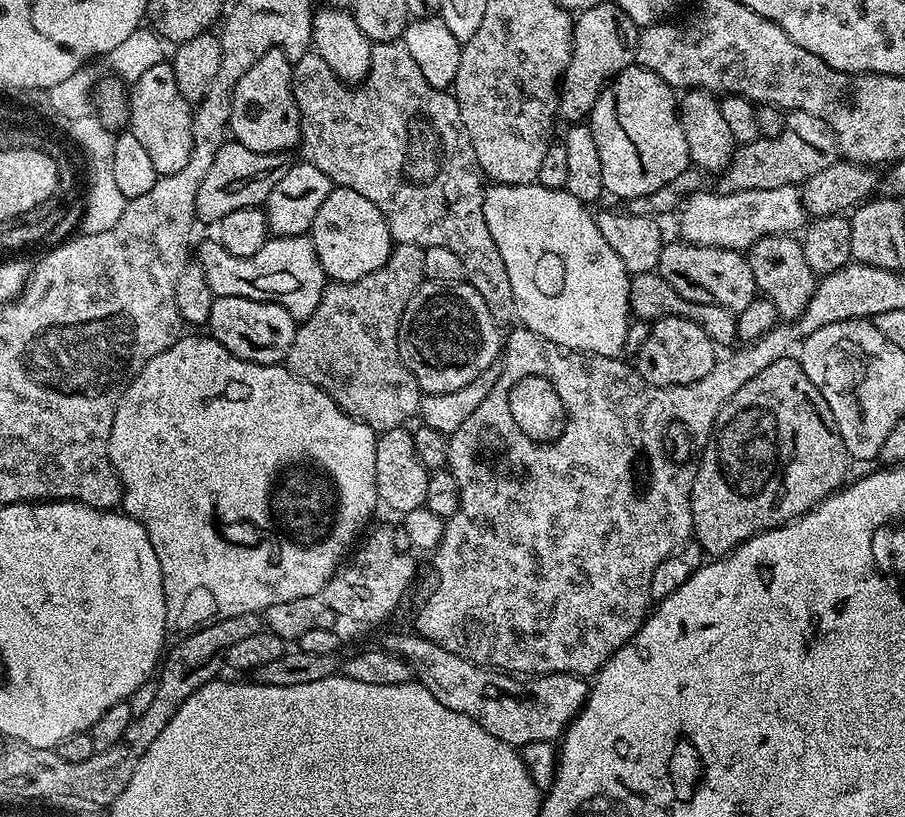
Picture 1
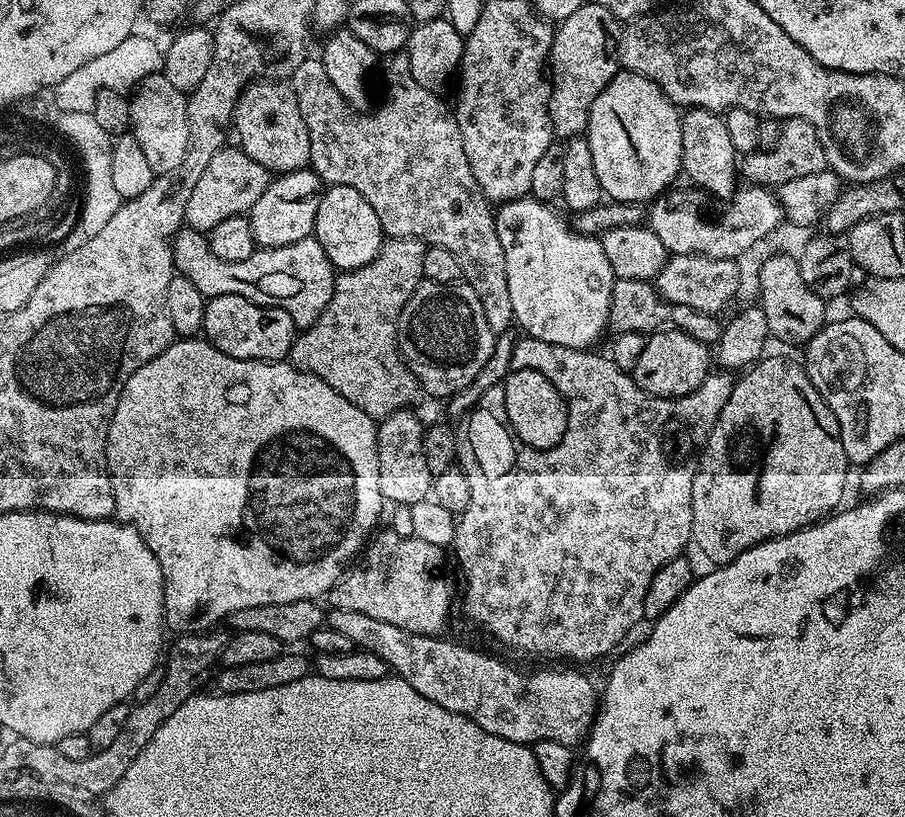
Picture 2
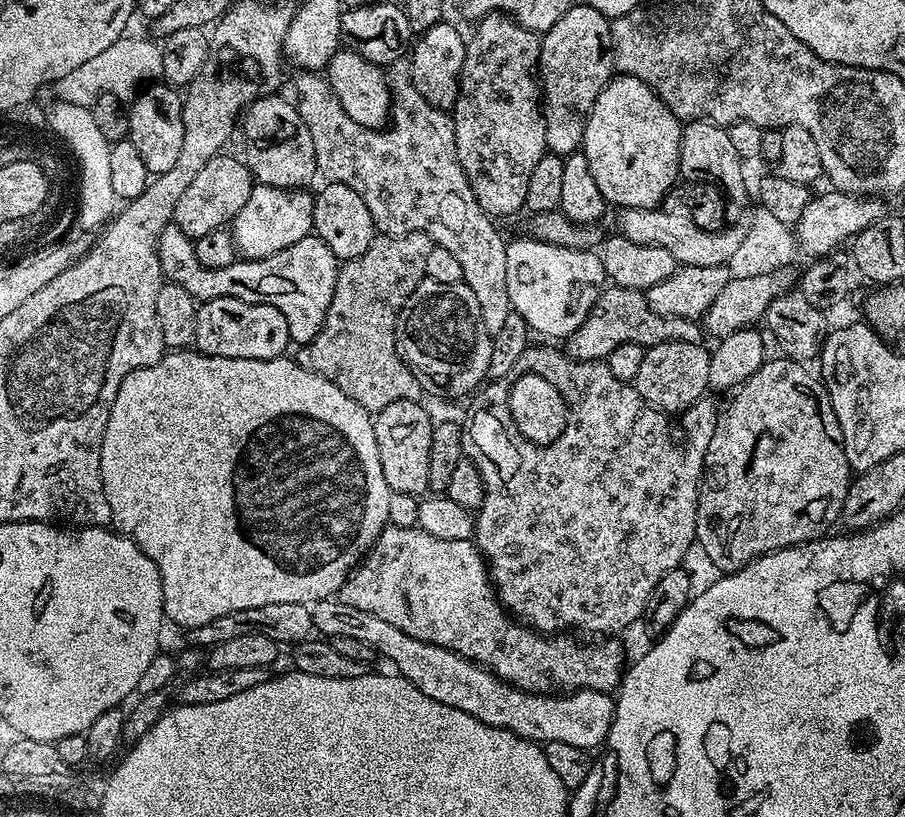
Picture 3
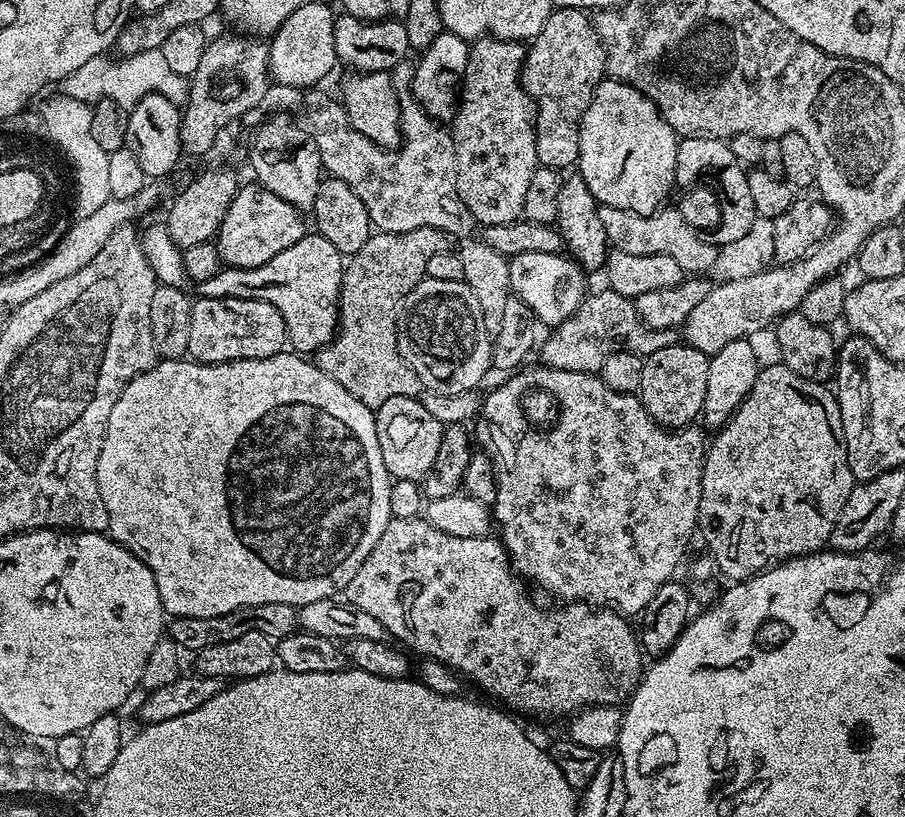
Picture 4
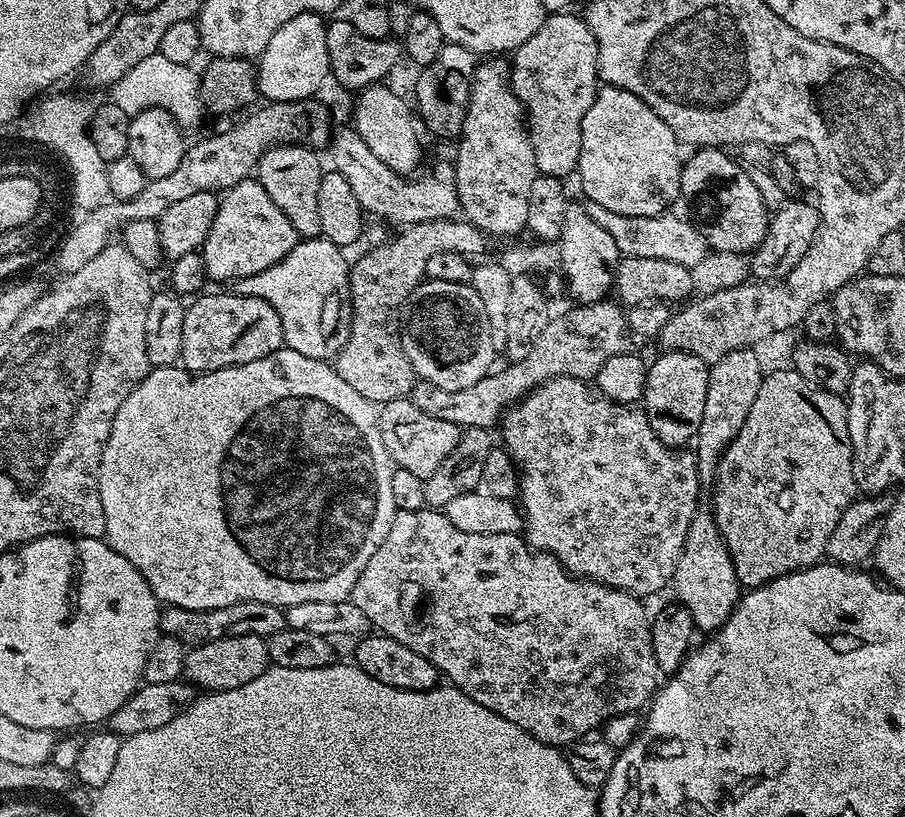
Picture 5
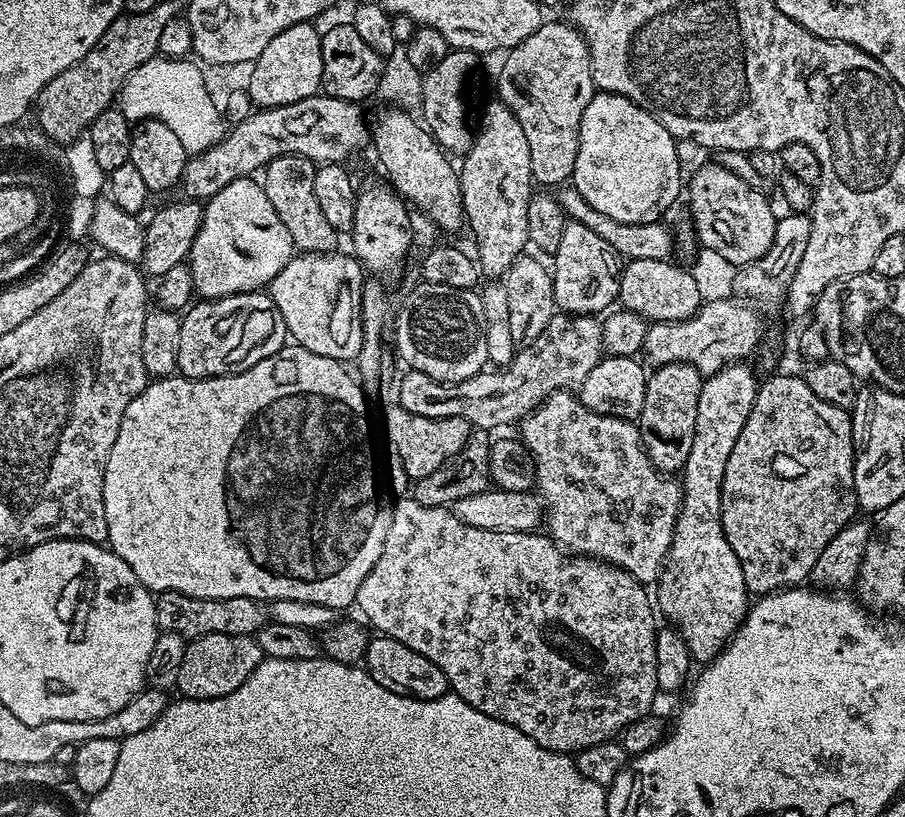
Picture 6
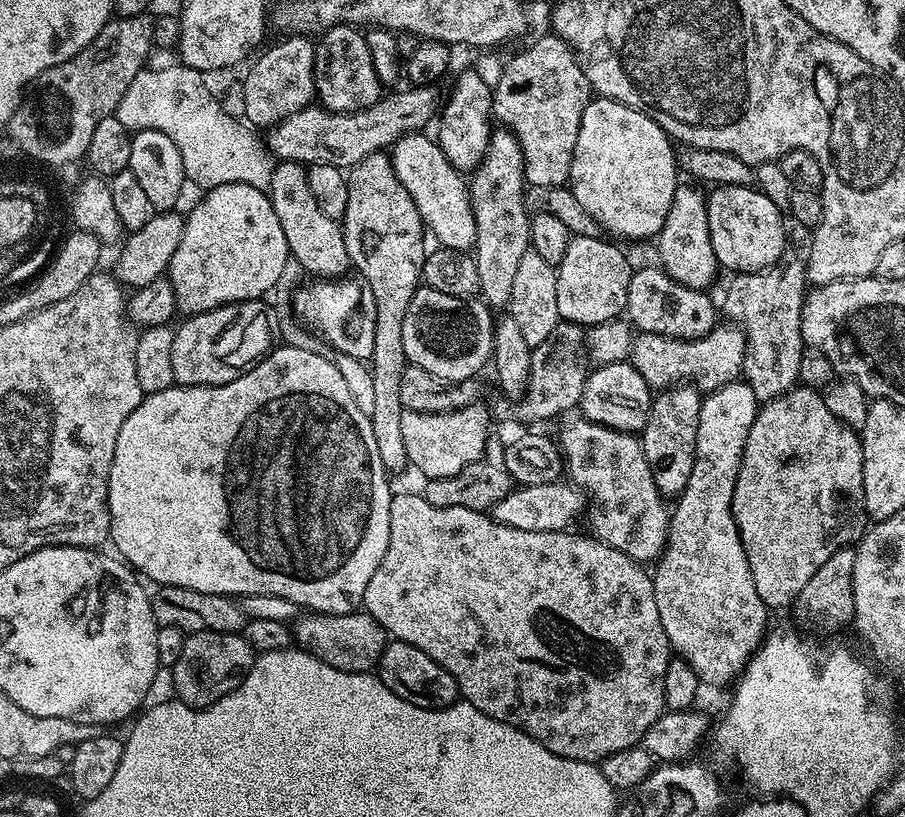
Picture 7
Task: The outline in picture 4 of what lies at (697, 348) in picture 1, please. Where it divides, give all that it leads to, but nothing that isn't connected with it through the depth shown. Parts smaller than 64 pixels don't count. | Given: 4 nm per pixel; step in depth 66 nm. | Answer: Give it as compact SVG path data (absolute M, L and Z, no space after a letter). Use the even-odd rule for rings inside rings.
M687 342L671 344L644 357L642 382L638 393L642 406L659 424L669 430L687 428L701 415L706 402L706 374L709 353L692 348Z

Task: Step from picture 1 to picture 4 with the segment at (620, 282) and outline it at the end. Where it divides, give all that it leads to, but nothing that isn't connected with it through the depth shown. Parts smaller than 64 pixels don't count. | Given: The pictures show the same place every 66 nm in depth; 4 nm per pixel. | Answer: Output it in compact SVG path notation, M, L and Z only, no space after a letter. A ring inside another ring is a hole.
M518 254L508 261L512 295L518 297L536 316L541 325L555 326L562 323L578 306L586 295L584 276L579 264L567 255L554 254Z

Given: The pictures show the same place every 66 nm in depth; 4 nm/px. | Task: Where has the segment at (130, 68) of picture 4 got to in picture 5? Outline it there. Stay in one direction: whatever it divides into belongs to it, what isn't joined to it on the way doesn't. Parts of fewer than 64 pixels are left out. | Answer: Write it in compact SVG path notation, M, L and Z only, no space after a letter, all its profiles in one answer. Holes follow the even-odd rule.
M158 54L142 58L142 62L126 70L126 74L122 74L122 78L111 85L111 103L120 107L130 118L138 115L144 108L161 108L176 119L181 129L196 128L204 116L206 100L202 95L201 77L194 69L195 67L186 64L170 62Z

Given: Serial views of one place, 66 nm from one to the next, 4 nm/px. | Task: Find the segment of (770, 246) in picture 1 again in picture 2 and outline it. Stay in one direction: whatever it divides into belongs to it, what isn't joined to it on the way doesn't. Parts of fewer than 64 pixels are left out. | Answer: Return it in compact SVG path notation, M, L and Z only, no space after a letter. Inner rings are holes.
M772 254L759 265L758 271L760 271L758 304L766 314L769 337L773 341L785 340L788 344L807 345L826 323L825 297L802 278L798 260L794 257Z

